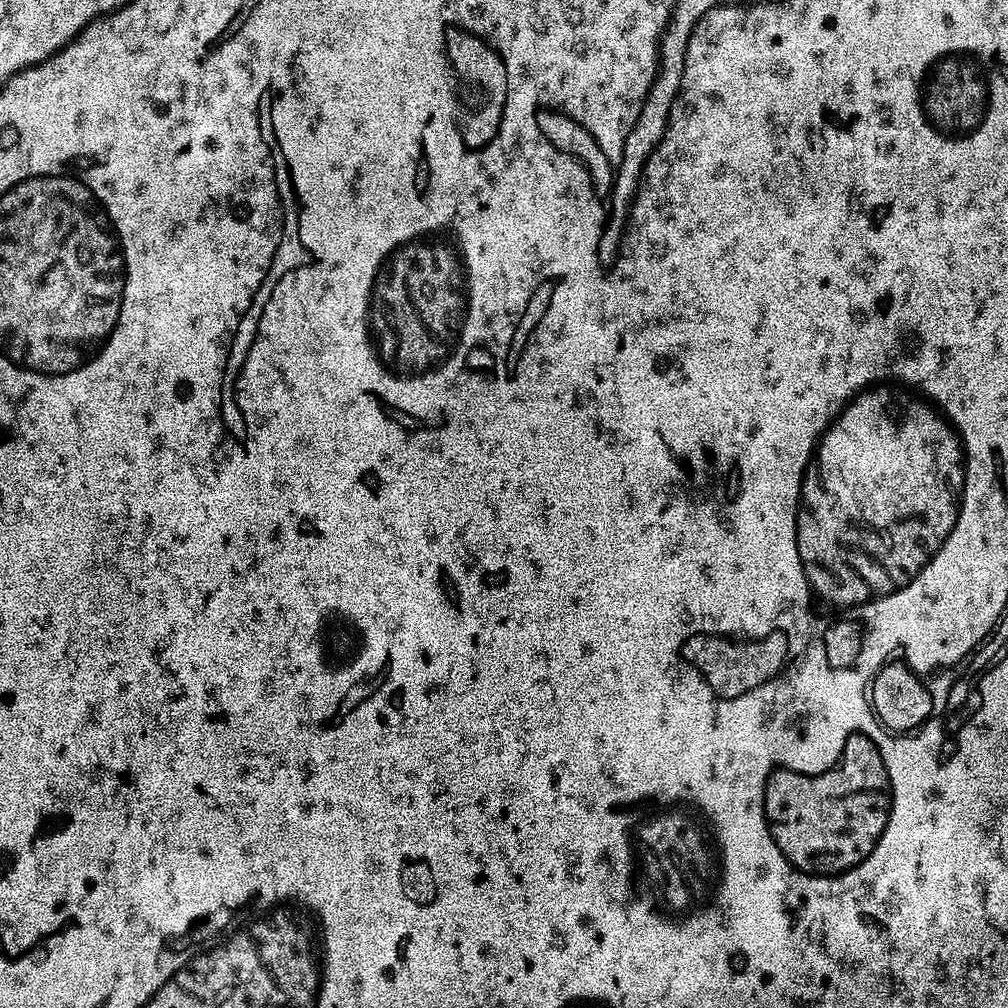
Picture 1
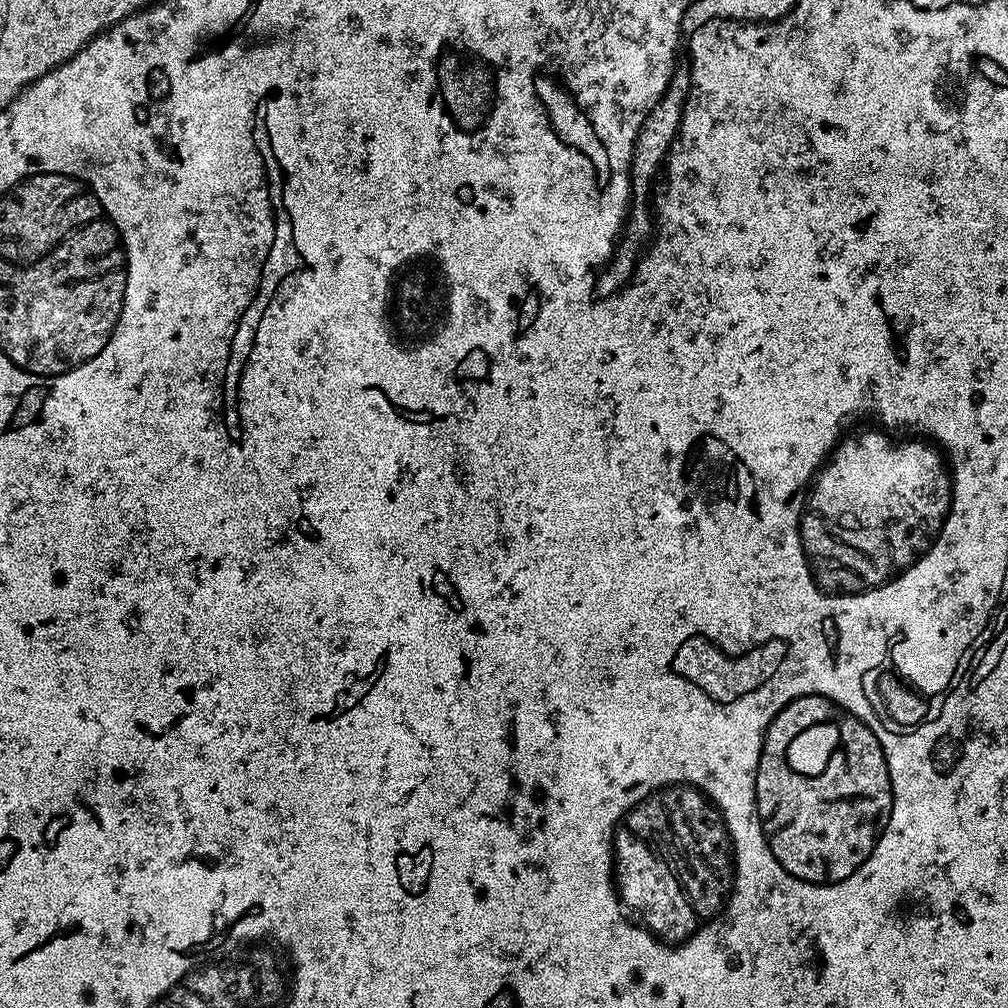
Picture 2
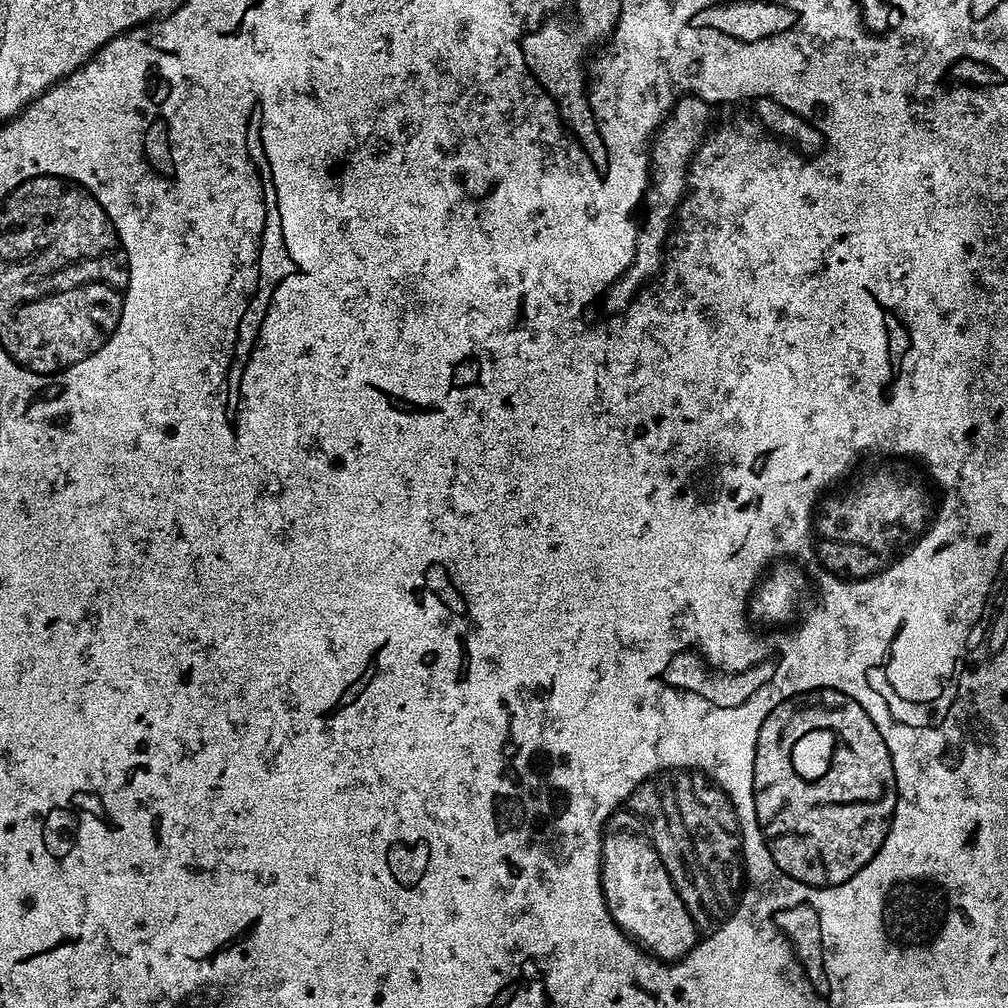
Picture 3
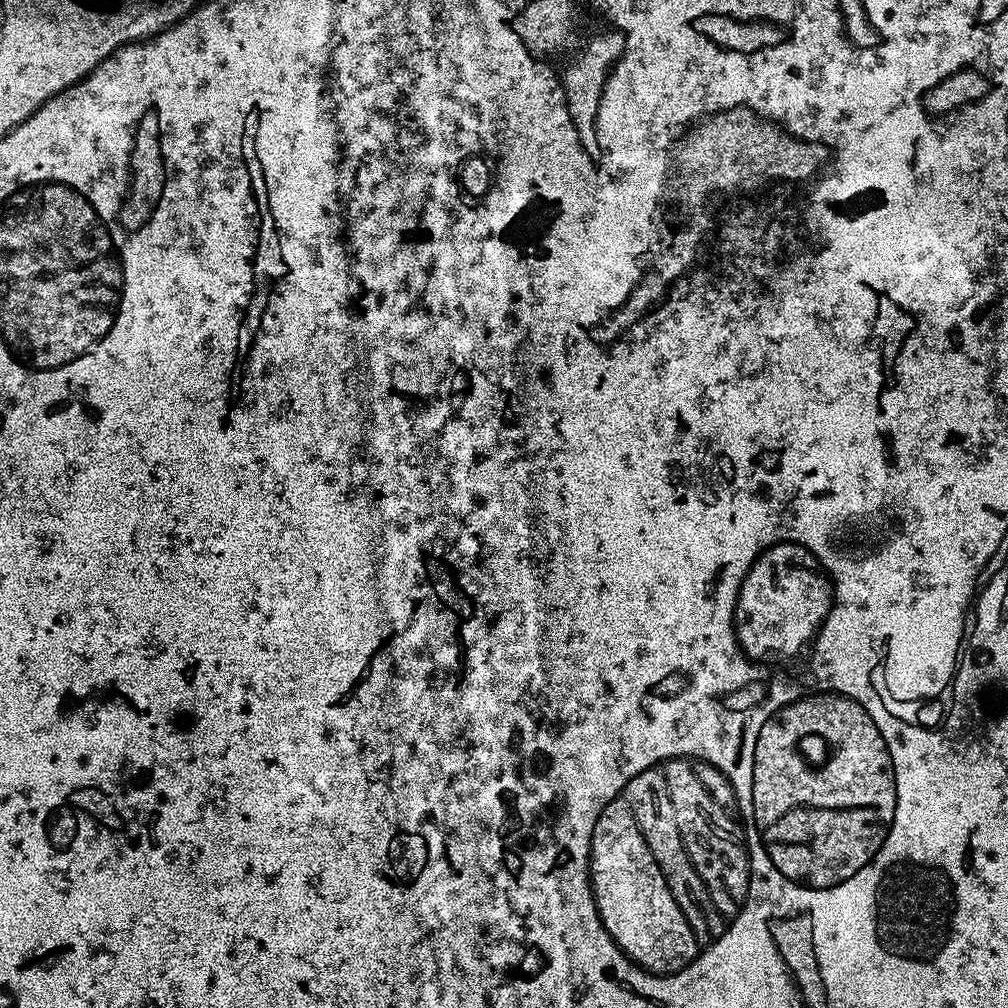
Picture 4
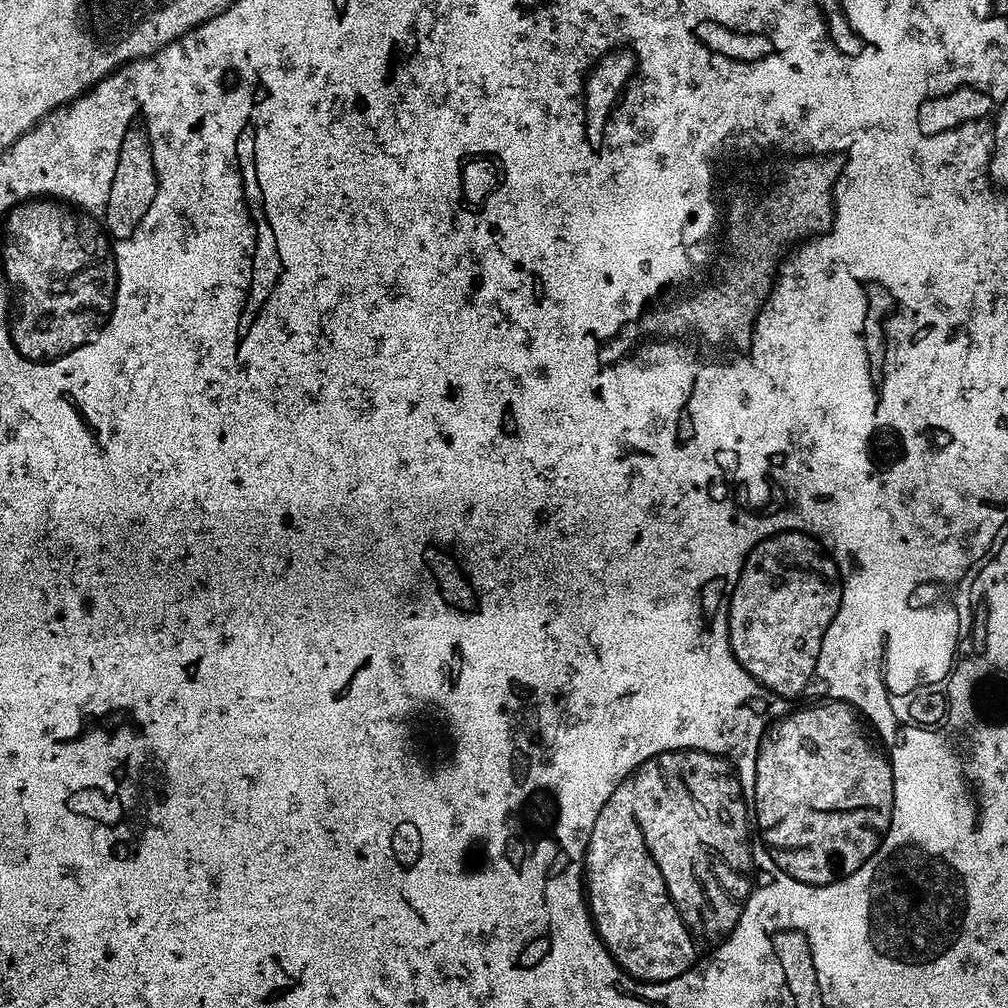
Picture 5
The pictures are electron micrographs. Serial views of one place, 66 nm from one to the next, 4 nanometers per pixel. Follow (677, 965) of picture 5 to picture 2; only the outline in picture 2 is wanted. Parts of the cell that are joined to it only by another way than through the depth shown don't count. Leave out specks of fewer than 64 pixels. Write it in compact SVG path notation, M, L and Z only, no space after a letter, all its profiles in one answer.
M622 828L613 835L614 876L621 901L639 912L654 936L668 944L683 943L699 927L697 909L685 898L680 881L659 853L642 836L629 832Z

